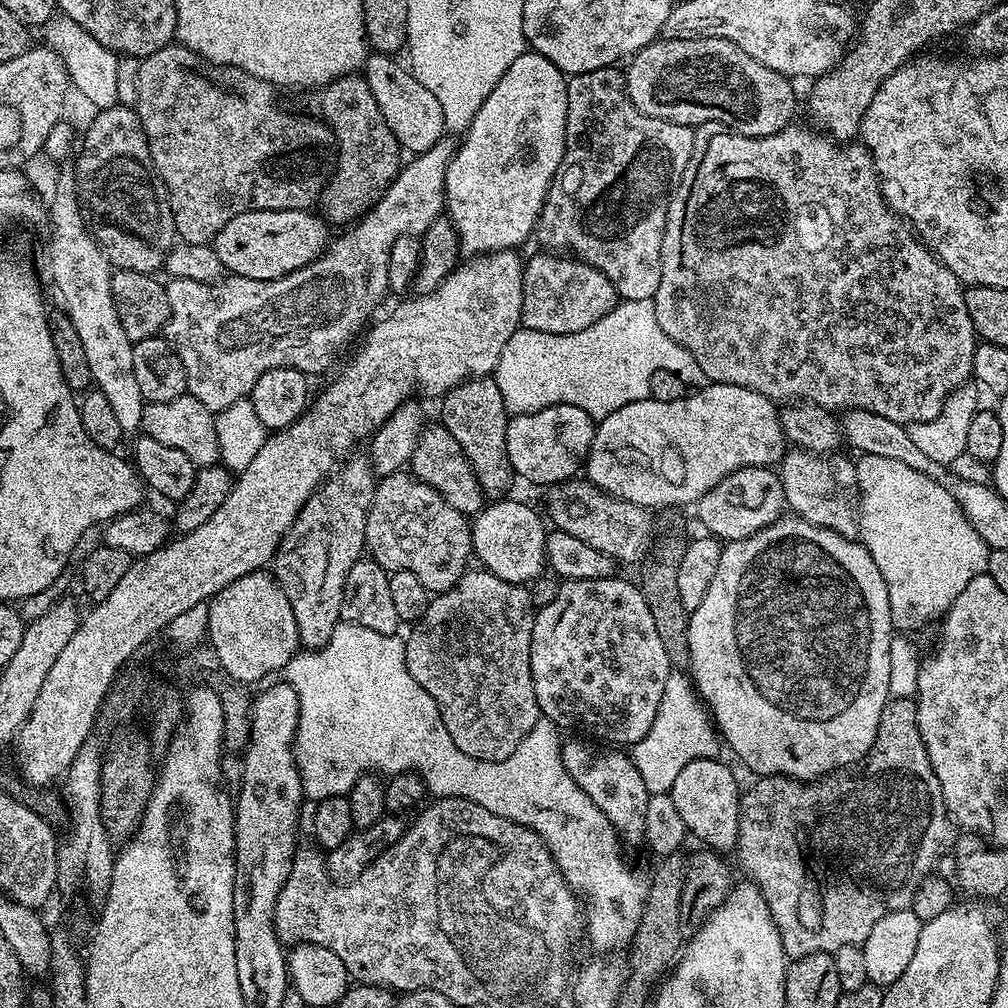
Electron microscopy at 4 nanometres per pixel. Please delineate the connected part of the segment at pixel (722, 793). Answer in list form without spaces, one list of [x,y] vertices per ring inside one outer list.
[[[713,758],[686,762],[686,767],[678,774],[678,778],[674,778],[670,795],[689,833],[693,837],[696,835],[701,840],[701,845],[728,854],[735,849],[738,838],[742,788],[736,785],[735,774],[722,761],[723,759]]]

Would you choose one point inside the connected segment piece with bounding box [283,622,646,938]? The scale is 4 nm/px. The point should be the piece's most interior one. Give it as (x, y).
(360, 708)

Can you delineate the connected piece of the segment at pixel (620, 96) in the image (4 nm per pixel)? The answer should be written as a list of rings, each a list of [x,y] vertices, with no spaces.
[[[609,66],[590,70],[589,72],[577,72],[567,77],[568,90],[568,113],[564,116],[564,153],[560,163],[560,171],[556,173],[554,182],[547,185],[548,196],[544,200],[544,205],[540,211],[538,221],[538,236],[545,249],[548,250],[567,250],[574,254],[575,259],[584,261],[585,264],[599,268],[606,278],[614,286],[617,297],[620,300],[652,300],[658,290],[658,282],[662,274],[662,238],[664,237],[664,227],[668,217],[668,203],[672,200],[672,194],[680,176],[686,170],[686,166],[692,161],[692,157],[698,148],[698,136],[695,136],[693,129],[687,124],[675,124],[662,118],[654,118],[642,114],[634,102],[630,102],[628,97],[628,82],[623,71],[619,72],[619,67]]]

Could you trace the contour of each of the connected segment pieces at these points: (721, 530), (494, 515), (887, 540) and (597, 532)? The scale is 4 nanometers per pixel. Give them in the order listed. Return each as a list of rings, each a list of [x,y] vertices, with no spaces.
[[[771,467],[739,468],[731,472],[694,505],[696,516],[705,533],[721,542],[744,540],[770,526],[785,515],[784,491],[779,475]]]
[[[513,498],[489,503],[472,521],[472,550],[483,567],[506,582],[527,585],[540,571],[545,571],[546,524],[528,504]]]
[[[861,455],[855,461],[856,482],[855,491],[860,491],[858,496],[858,536],[865,548],[867,548],[870,558],[874,558],[874,566],[878,566],[882,574],[882,582],[886,582],[886,594],[890,594],[890,618],[892,619],[893,629],[899,630],[904,634],[912,634],[915,628],[920,628],[923,624],[928,624],[932,619],[943,617],[948,607],[970,586],[970,582],[975,576],[983,576],[988,571],[989,547],[984,543],[984,539],[974,530],[974,526],[966,518],[966,514],[960,508],[960,504],[953,498],[949,488],[943,488],[934,478],[930,478],[925,472],[914,470],[914,466],[906,466],[906,462],[898,462],[894,458],[880,458],[878,456]]]
[[[586,478],[563,480],[561,484],[551,485],[547,492],[548,497],[544,500],[548,507],[547,519],[550,524],[552,519],[551,527],[555,531],[574,534],[574,538],[586,542],[586,546],[594,546],[594,550],[610,554],[610,558],[621,565],[639,565],[651,553],[654,539],[652,540],[649,509],[639,508],[637,504],[625,500],[617,500],[615,496],[596,488]]]

